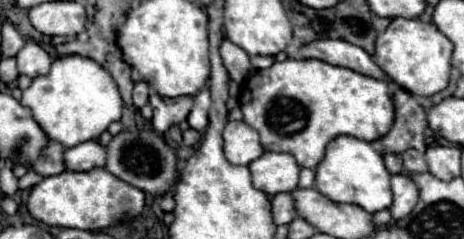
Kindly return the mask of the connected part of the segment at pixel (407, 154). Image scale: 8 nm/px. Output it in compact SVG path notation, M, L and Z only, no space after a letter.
M410 148L410 150L404 150L400 156L402 156L402 162L404 162L404 170L428 172L428 166L426 166L426 160L424 160L422 152Z

